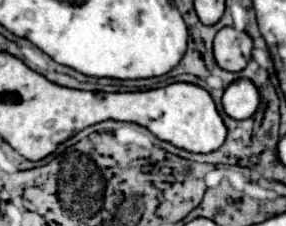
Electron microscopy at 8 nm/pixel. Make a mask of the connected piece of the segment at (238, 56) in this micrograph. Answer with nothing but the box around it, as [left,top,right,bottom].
[214,27,252,71]

